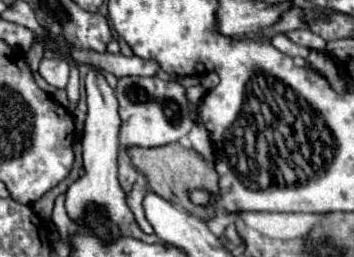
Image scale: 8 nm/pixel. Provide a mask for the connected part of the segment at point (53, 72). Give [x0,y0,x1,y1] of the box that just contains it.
[39,58,69,88]

